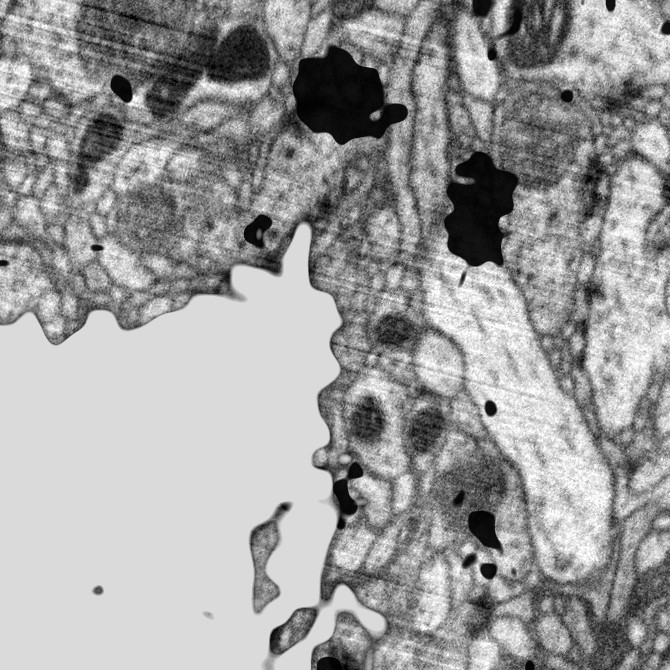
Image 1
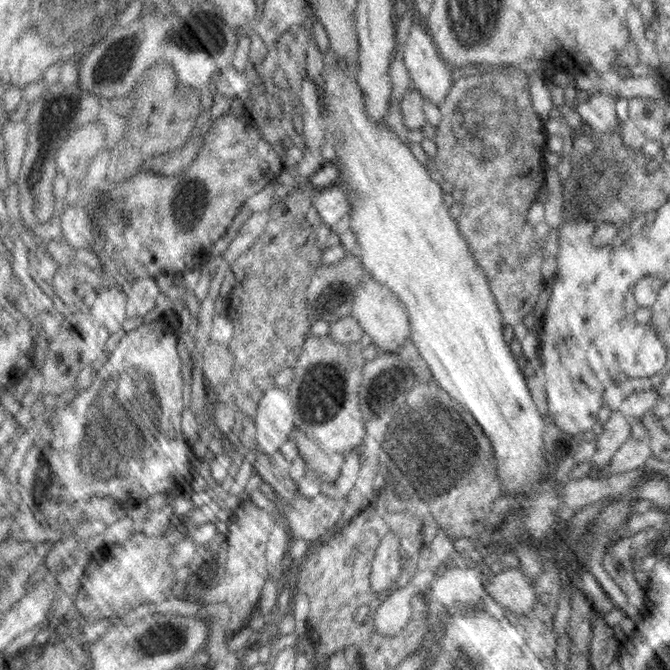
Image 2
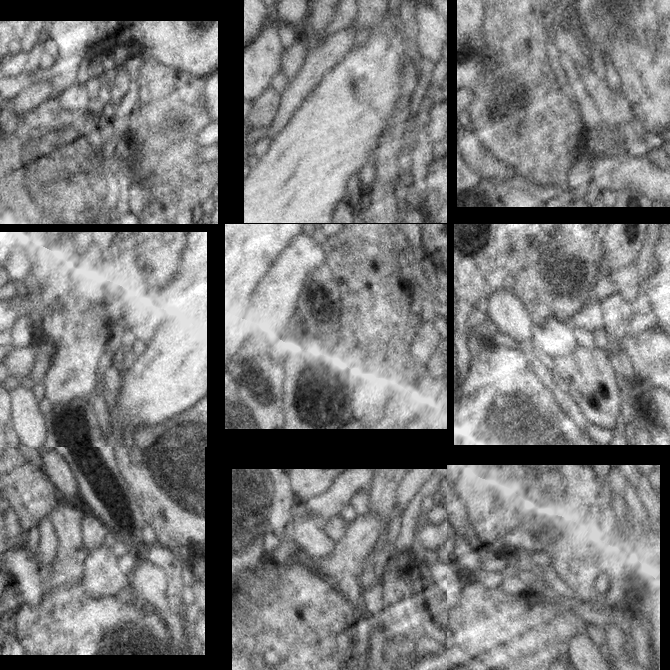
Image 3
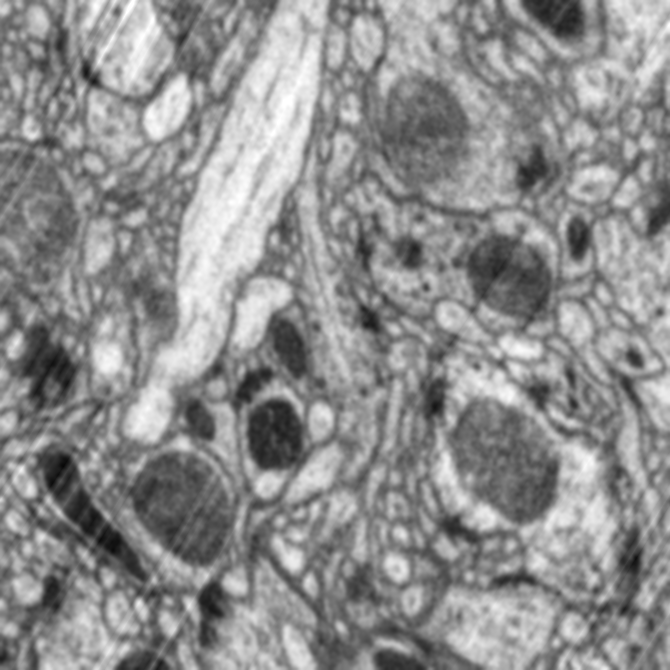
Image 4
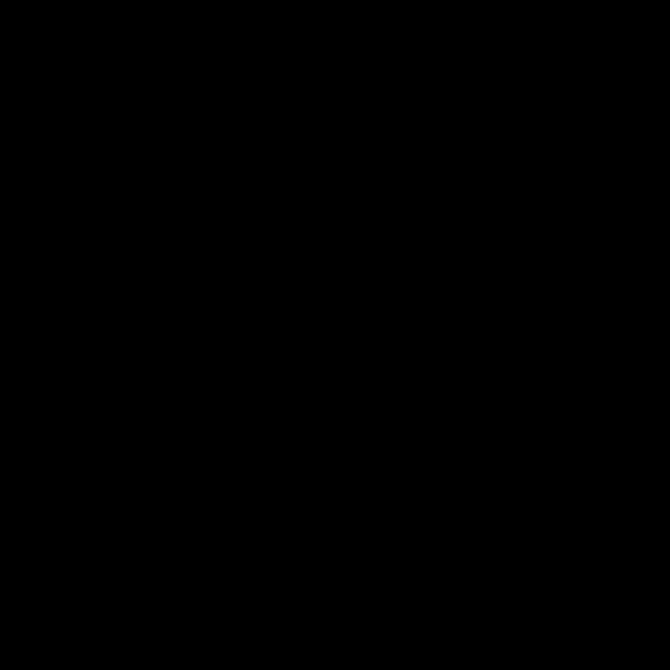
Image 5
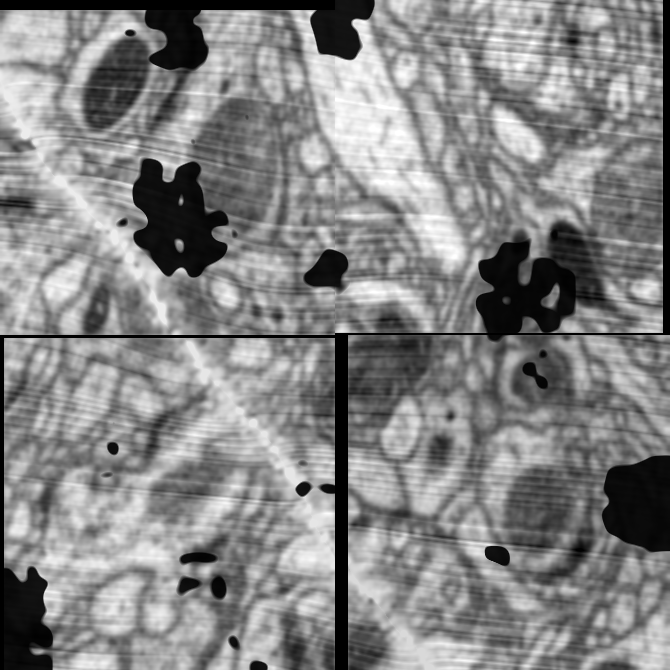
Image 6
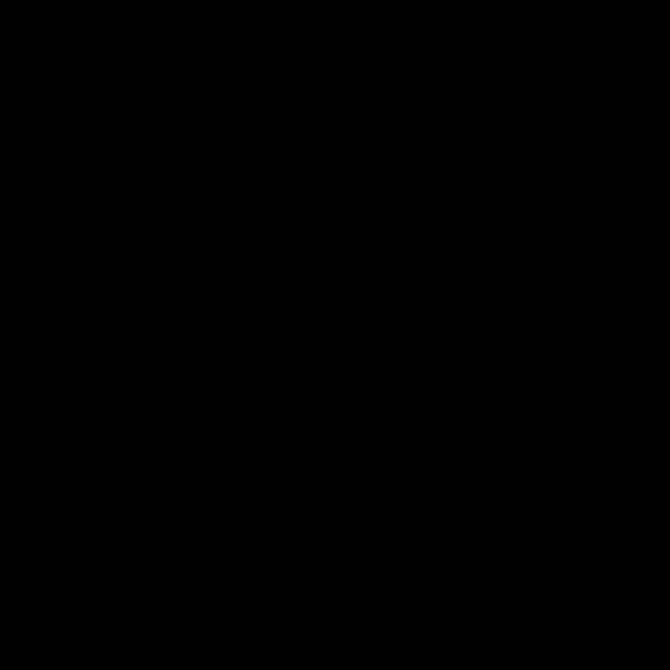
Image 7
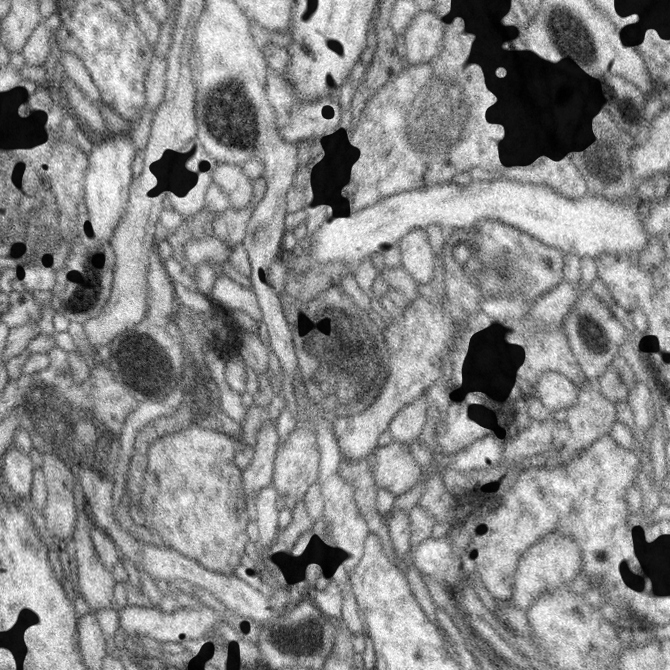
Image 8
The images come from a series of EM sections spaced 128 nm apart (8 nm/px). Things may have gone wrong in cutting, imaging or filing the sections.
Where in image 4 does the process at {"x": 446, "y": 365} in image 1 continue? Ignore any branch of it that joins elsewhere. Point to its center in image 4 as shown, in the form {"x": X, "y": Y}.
{"x": 267, "y": 293}

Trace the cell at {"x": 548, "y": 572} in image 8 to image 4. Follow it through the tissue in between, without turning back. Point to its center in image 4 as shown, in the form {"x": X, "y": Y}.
{"x": 574, "y": 630}

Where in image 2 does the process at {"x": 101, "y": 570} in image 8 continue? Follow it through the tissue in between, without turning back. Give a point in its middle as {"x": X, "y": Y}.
{"x": 513, "y": 589}

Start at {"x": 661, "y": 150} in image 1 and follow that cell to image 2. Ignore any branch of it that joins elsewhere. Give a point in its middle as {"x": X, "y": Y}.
{"x": 600, "y": 112}

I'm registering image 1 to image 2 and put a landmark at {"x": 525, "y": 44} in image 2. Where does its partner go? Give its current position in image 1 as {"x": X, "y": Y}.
{"x": 582, "y": 58}

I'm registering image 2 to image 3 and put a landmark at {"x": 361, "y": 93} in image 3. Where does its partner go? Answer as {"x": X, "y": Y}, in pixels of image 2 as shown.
{"x": 328, "y": 81}

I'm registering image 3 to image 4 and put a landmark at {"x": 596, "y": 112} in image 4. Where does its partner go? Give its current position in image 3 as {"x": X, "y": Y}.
{"x": 651, "y": 109}

